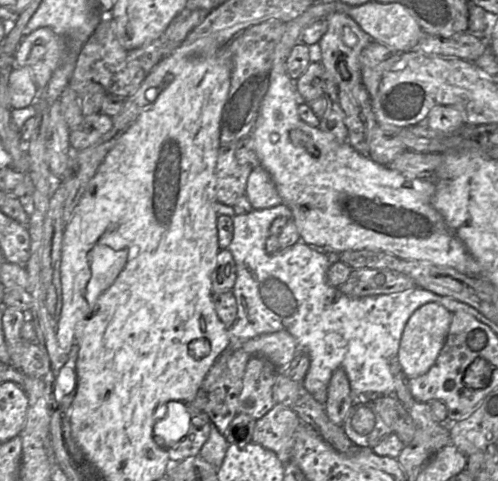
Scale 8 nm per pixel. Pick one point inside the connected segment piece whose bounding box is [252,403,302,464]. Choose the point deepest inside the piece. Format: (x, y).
(275, 431)

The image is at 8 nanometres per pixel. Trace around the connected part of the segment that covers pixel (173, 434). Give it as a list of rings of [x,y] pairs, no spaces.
[[[169,401],[161,417],[155,422],[153,433],[154,438],[161,439],[165,444],[175,444],[183,439],[190,428],[190,413],[187,404],[179,401]]]

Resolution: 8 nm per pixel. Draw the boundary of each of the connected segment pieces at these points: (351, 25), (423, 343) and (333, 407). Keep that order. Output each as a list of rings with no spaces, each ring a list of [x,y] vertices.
[[[336,12],[325,19],[328,29],[318,42],[325,79],[337,87],[345,81],[361,81],[359,58],[371,37],[344,13]]]
[[[429,302],[419,307],[409,318],[398,349],[398,363],[408,379],[424,375],[435,364],[444,346],[452,313],[442,305]]]
[[[336,369],[328,385],[325,409],[328,418],[334,424],[342,426],[352,406],[354,397],[346,372]]]

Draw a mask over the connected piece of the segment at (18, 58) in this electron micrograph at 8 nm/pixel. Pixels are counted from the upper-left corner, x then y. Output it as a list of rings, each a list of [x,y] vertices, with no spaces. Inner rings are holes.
[[[41,27],[20,42],[15,53],[15,65],[30,67],[38,90],[42,90],[68,51],[63,38],[50,28]]]

